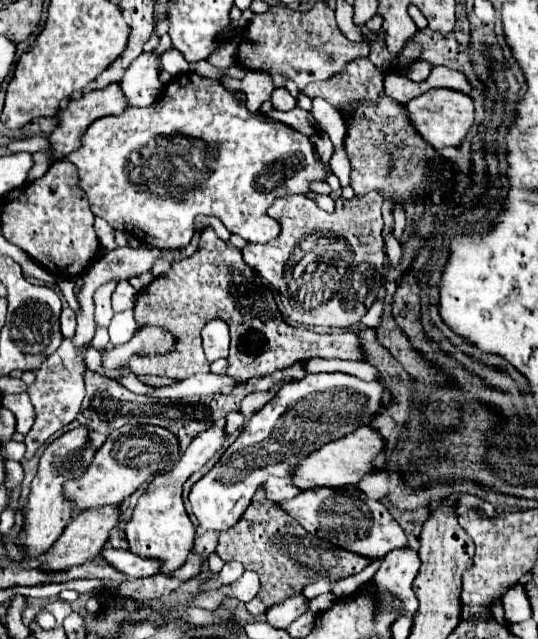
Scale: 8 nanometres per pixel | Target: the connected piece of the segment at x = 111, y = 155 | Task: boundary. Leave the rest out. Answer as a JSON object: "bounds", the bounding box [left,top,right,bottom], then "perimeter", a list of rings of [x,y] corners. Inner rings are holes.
{"bounds":[67,72,333,248],"perimeter":[[[197,72],[175,76],[151,106],[127,108],[121,116],[95,120],[83,134],[81,148],[67,158],[79,168],[79,184],[87,194],[91,212],[107,220],[113,228],[125,224],[129,234],[141,244],[153,244],[155,248],[179,248],[187,244],[199,214],[219,218],[231,234],[239,234],[249,242],[267,244],[281,234],[279,222],[267,214],[267,208],[287,194],[309,194],[311,182],[323,180],[333,172],[317,156],[311,136],[263,112],[251,114],[235,90],[227,90],[219,80],[199,76]],[[177,134],[193,142],[173,144],[173,136]]]}

